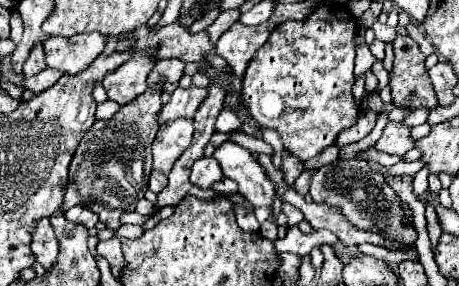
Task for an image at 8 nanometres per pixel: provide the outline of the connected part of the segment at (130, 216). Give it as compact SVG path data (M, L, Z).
M124 212L120 218L121 225L125 224L135 224L135 225L144 225L144 222L147 222L154 215L142 216L136 214L136 212Z

